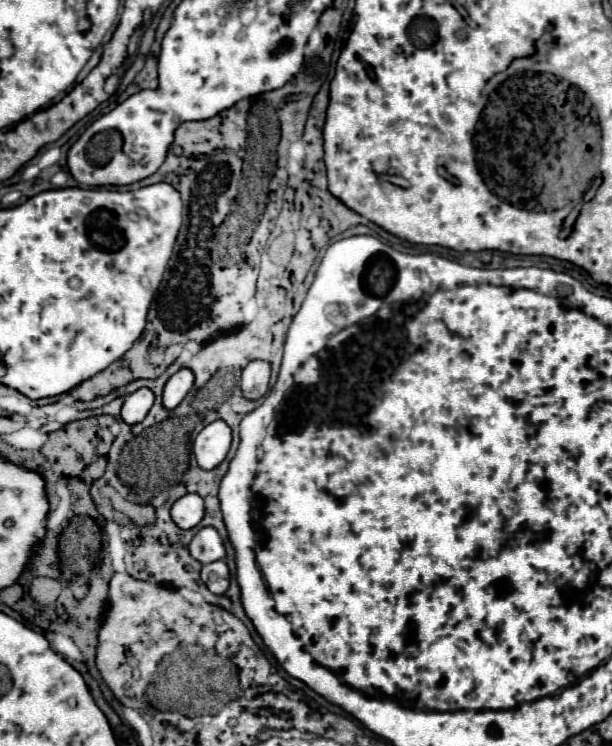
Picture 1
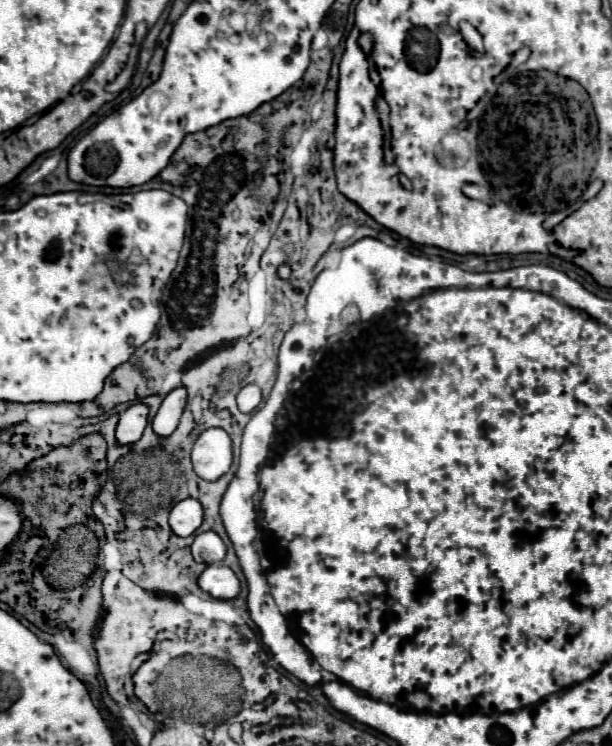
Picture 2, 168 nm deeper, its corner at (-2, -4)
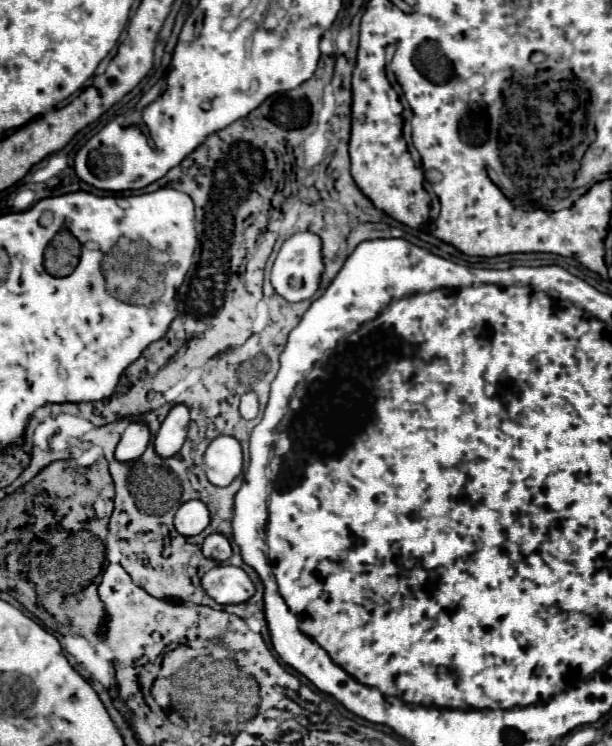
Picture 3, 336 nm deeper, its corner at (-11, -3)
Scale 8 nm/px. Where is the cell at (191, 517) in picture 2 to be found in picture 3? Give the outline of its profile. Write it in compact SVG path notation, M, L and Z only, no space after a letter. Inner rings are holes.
M198 499L196 501L186 501L176 511L176 517L174 517L176 531L184 537L192 537L192 535L202 533L208 527L208 523L210 523L208 507Z

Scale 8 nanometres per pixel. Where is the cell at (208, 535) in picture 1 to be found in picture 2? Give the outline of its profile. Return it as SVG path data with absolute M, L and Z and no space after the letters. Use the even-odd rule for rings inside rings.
M203 532L203 534L195 536L195 540L191 544L191 552L197 562L213 564L213 562L219 562L225 558L225 544L215 532Z

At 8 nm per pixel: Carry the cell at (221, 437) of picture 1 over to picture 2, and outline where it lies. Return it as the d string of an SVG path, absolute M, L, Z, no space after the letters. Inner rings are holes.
M223 428L205 430L193 446L191 462L193 462L193 470L203 480L213 482L221 478L231 468L233 462L229 434Z

